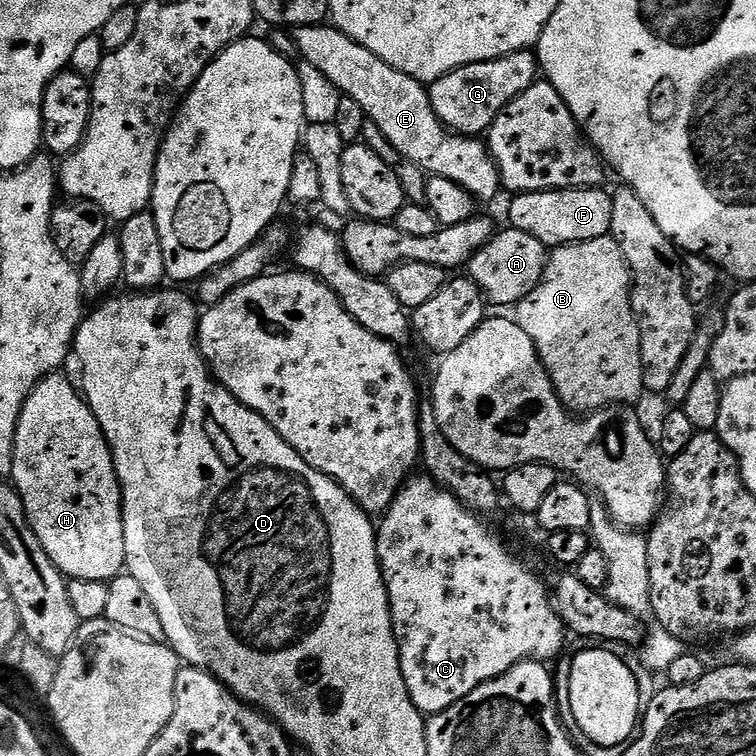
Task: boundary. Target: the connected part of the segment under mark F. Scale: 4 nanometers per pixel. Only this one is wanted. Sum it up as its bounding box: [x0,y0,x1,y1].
[507,187,612,249]

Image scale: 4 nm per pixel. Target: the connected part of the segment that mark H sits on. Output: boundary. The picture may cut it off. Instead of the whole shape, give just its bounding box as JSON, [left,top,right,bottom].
[10,374,126,582]

